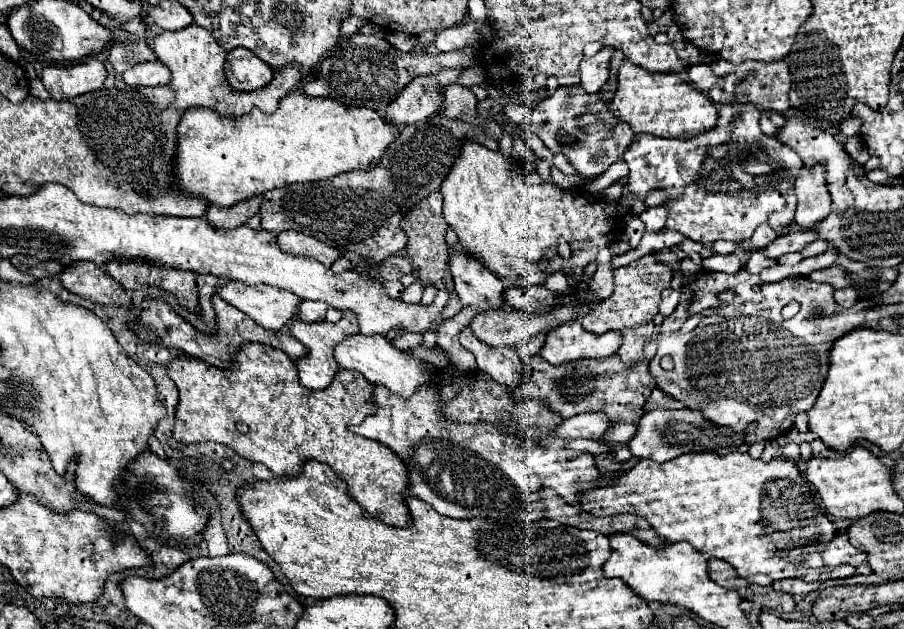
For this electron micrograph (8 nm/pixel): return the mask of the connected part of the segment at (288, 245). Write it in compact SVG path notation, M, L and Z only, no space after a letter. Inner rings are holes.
M283 231L277 235L277 243L281 247L281 251L285 253L293 253L293 255L305 255L305 257L313 257L319 263L331 267L333 261L337 261L339 257L343 257L341 251L337 251L335 247L329 247L309 235L303 233L295 233L295 231Z

